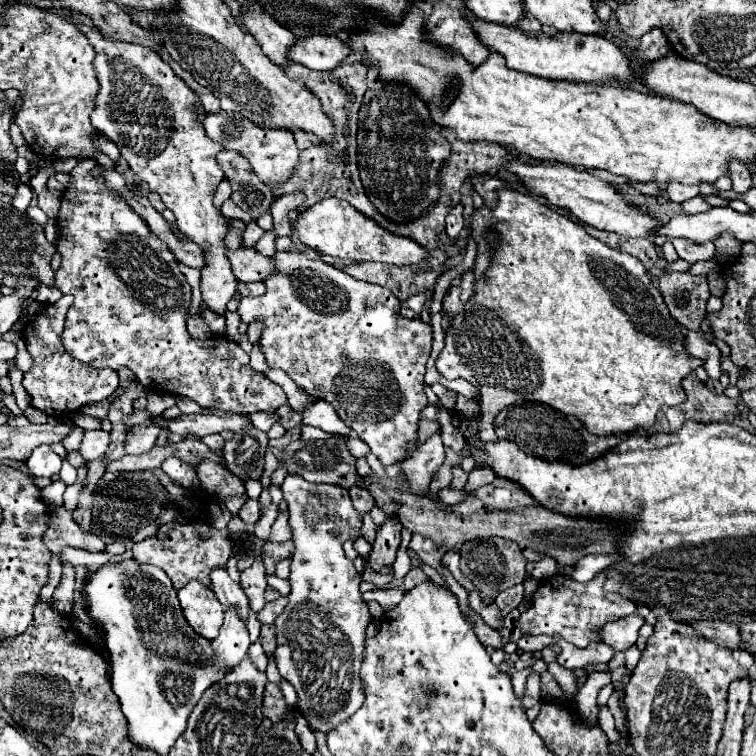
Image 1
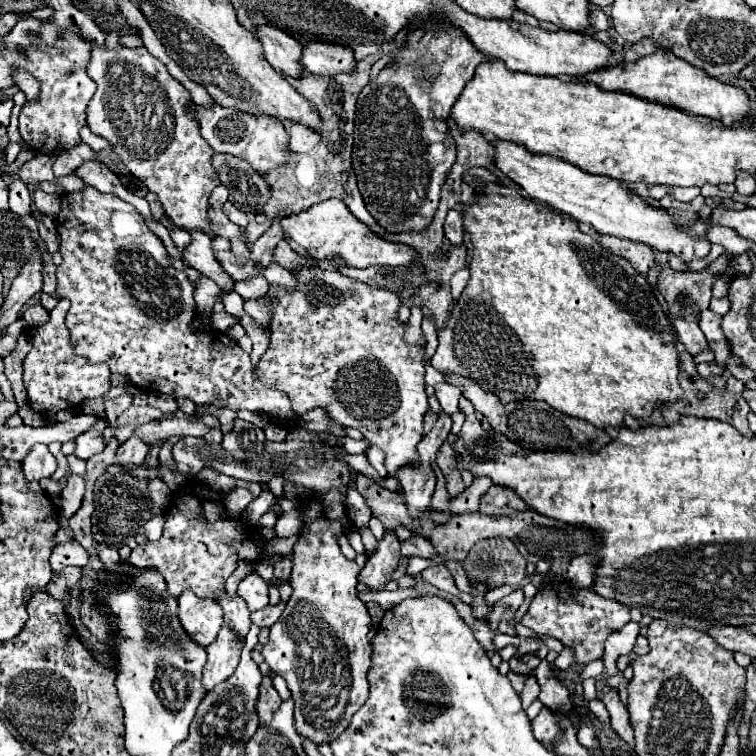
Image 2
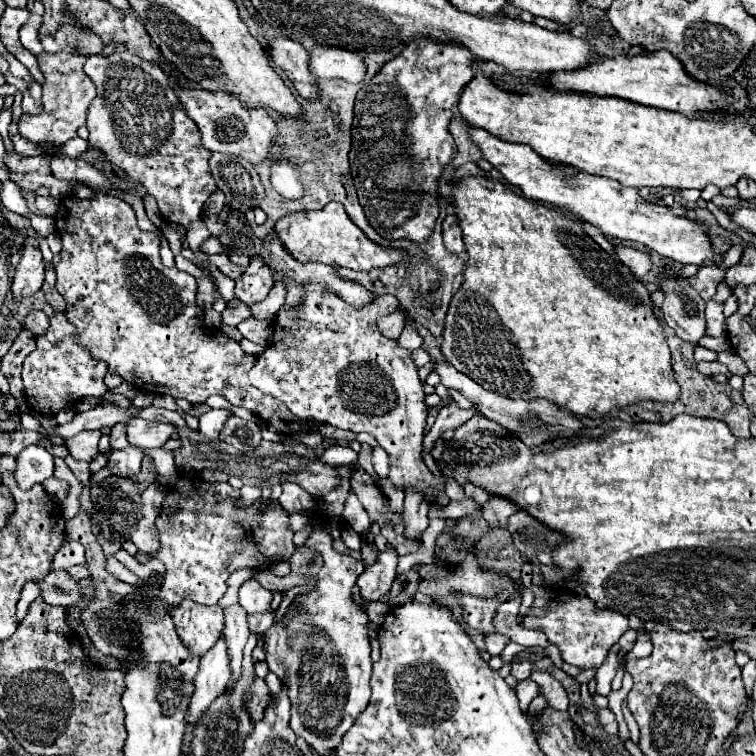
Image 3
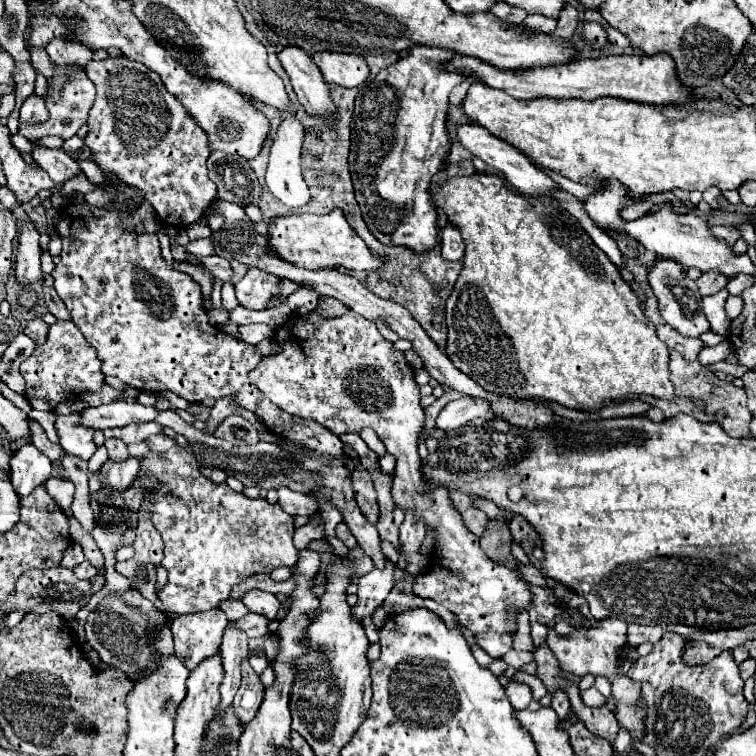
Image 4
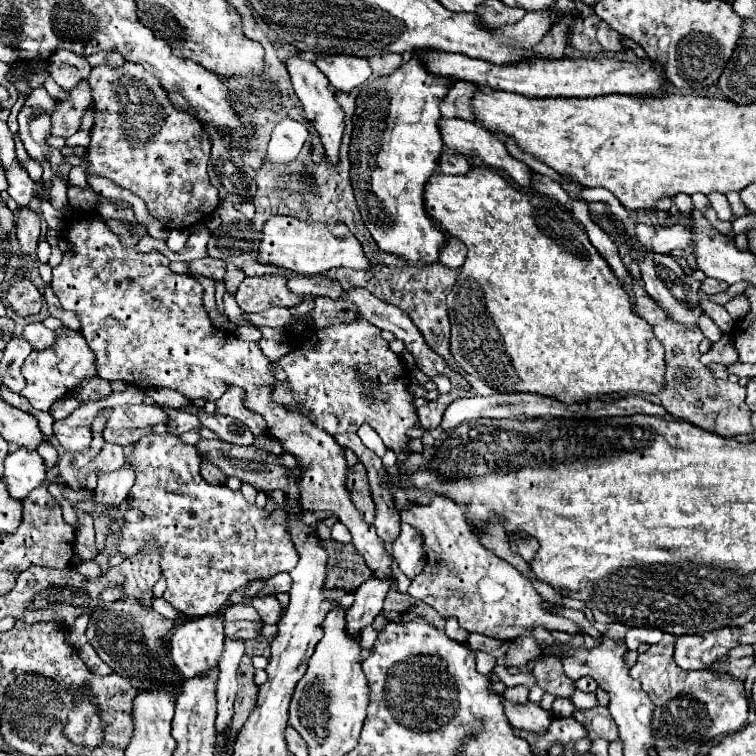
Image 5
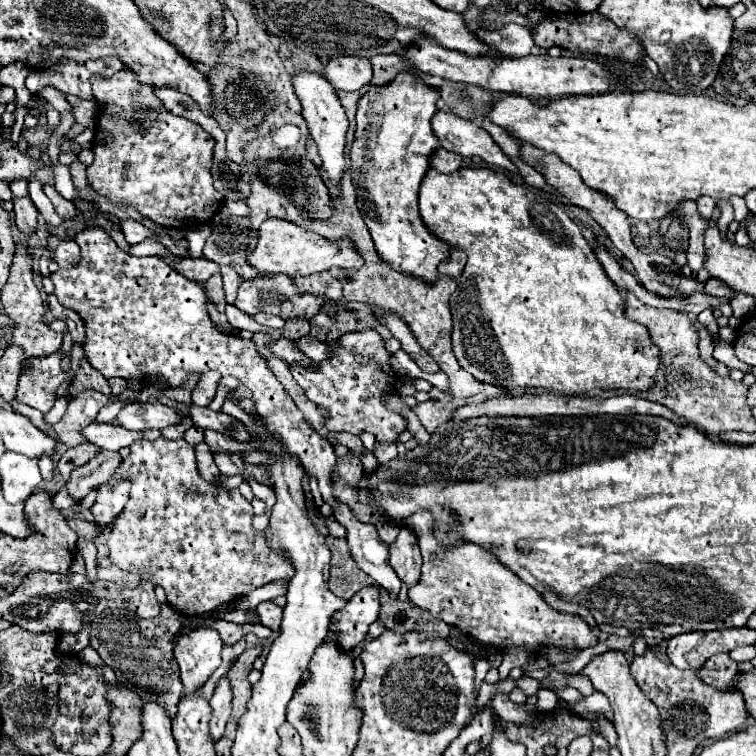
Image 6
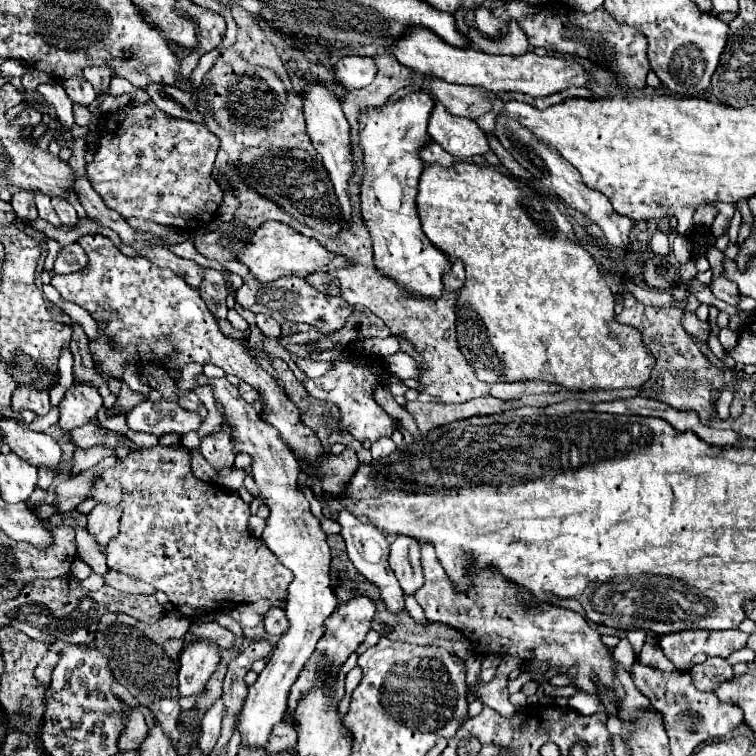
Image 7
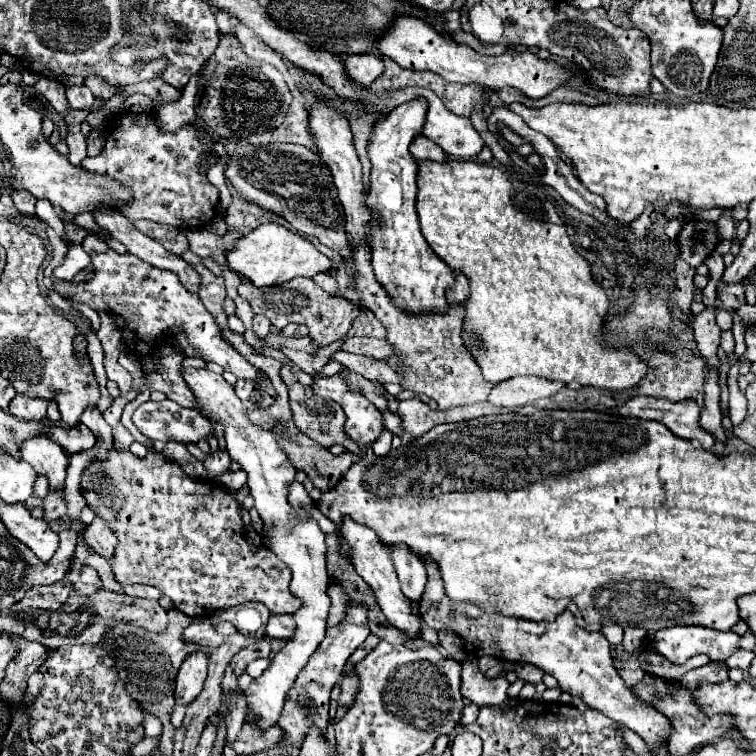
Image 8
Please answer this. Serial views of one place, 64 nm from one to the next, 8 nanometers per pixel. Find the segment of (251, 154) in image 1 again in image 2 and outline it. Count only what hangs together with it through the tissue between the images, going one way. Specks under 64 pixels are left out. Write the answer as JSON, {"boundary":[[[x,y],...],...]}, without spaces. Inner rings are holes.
{"boundary":[[[212,104],[210,108],[194,106],[196,120],[200,124],[200,134],[210,144],[214,152],[226,152],[238,156],[252,164],[256,172],[268,172],[276,166],[286,164],[288,156],[288,132],[284,130],[280,120],[272,120],[272,116],[252,116],[238,108],[224,108],[220,104]]]}

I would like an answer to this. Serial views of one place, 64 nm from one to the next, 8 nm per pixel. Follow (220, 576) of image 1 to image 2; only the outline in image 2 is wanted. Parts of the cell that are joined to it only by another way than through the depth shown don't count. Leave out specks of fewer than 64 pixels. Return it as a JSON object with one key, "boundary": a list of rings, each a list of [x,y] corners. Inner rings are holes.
{"boundary":[[[224,594],[218,602],[220,602],[222,610],[224,610],[224,622],[226,622],[240,638],[246,638],[252,622],[250,622],[250,610],[246,608],[244,600],[242,600],[240,596],[228,598],[228,594]]]}

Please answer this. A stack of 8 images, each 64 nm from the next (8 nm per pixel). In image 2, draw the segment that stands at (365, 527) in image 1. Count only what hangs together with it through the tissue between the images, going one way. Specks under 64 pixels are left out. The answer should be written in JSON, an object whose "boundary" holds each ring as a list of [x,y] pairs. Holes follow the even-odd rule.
{"boundary":[[[368,526],[360,530],[360,536],[362,536],[362,544],[366,548],[366,556],[370,556],[372,552],[376,552],[376,538],[372,536],[372,532],[370,532]]]}

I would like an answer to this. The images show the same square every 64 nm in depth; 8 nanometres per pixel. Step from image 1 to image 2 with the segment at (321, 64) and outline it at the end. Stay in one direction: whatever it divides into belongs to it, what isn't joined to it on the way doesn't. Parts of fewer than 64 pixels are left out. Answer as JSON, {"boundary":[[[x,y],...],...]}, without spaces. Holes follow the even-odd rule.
{"boundary":[[[310,42],[302,50],[302,66],[310,74],[330,78],[336,74],[354,72],[356,70],[356,58],[354,58],[354,50],[348,46]]]}

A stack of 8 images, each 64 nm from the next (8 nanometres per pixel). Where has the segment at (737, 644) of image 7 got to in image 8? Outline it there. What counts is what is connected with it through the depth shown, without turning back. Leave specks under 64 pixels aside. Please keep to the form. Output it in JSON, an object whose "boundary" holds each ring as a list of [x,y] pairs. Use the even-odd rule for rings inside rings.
{"boundary":[[[672,626],[648,632],[646,650],[656,652],[672,664],[684,664],[696,654],[706,654],[710,660],[726,660],[738,650],[740,636],[732,630],[720,632],[700,626]]]}

